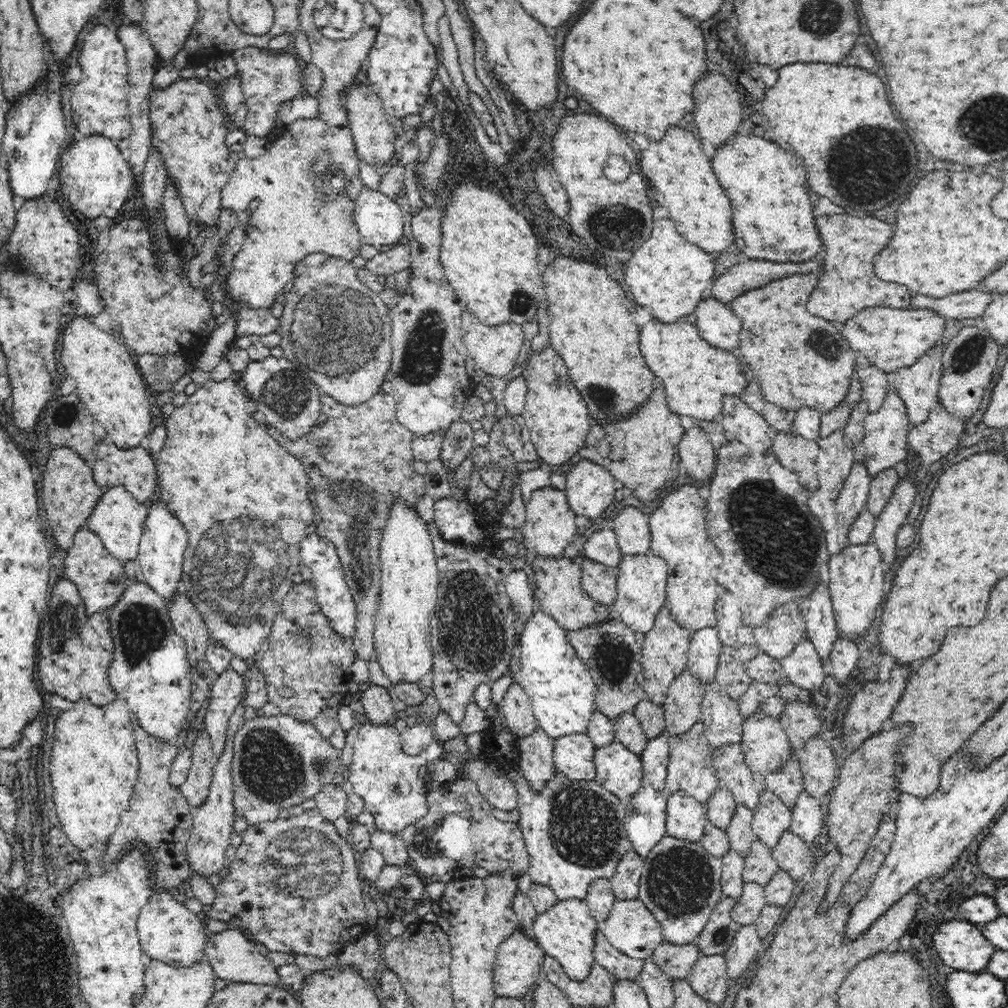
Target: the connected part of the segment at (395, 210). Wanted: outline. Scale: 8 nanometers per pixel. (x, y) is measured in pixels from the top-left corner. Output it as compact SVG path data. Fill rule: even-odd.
M364 186L355 200L354 224L363 244L387 249L403 236L402 209L390 196Z

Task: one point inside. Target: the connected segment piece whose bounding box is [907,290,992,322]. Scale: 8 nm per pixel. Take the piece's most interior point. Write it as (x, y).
(971, 304)

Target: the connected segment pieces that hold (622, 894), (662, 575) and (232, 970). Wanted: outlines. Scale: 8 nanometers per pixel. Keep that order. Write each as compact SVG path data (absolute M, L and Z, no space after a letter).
M631 846L623 854L618 861L614 876L609 878L612 883L613 895L618 898L636 898L639 892L639 880L641 878L641 870L645 861L645 857L638 854Z
M652 552L644 554L622 554L616 570L617 600L611 606L615 614L637 632L638 640L643 642L643 634L654 624L654 616L665 605L667 562Z
M228 927L224 930L210 932L204 953L204 959L216 972L218 979L227 980L234 983L254 983L278 985L278 976L275 967L269 960L264 958L254 942L246 936L242 930Z

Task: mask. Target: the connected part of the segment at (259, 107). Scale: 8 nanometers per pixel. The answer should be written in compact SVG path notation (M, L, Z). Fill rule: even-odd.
M247 47L230 52L236 62L240 89L248 108L243 132L258 138L266 138L276 128L277 112L280 112L284 102L308 95L303 89L303 69L298 64L296 56L288 52L272 51L267 48Z

